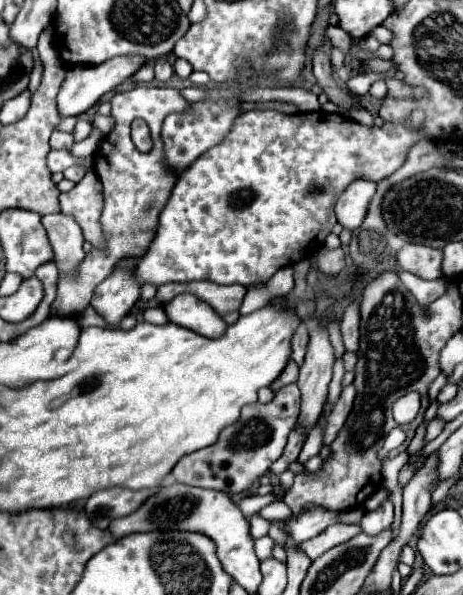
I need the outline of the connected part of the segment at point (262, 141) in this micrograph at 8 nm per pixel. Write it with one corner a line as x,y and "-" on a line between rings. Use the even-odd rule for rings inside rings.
245,111
237,117
231,133
221,145
203,153
203,157
179,177
159,215
155,237
139,259
135,275
141,283
153,285
201,279
217,285
261,285
277,269
315,255
337,223
333,205
351,181
361,177
377,183
391,177
407,159
411,145
423,139
431,139
423,133
423,111
411,113
407,121
383,123
381,127
367,127
325,111
295,115
279,111

